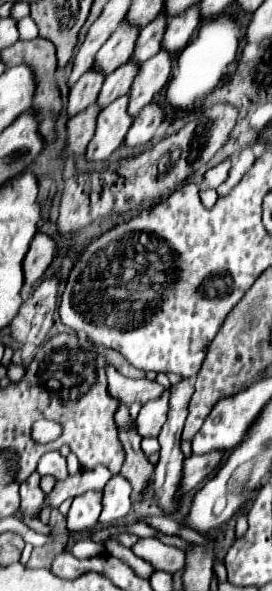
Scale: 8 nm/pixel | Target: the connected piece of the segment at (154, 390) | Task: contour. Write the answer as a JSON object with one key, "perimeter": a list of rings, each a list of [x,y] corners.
{"perimeter":[[[106,366],[106,376],[108,376],[108,392],[112,398],[116,398],[118,402],[124,404],[146,404],[148,400],[160,398],[164,394],[164,388],[158,382],[150,382],[146,378],[142,380],[132,380],[132,378],[124,378],[114,366]]]}

